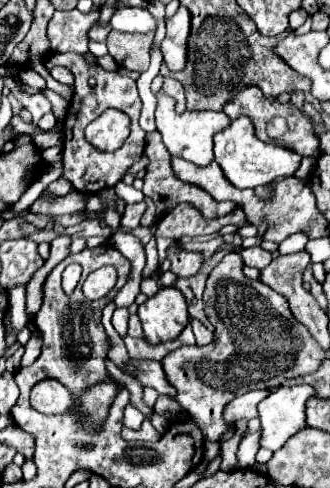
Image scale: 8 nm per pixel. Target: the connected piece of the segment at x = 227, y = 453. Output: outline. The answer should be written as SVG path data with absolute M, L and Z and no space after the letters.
M239 420L236 426L236 432L232 438L221 443L222 462L220 470L232 472L238 468L237 450L242 439L243 432L247 429L247 420Z

